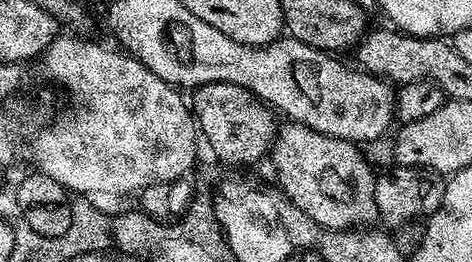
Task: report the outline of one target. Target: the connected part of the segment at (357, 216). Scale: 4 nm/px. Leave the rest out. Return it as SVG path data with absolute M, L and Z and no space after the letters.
M284 122L279 125L276 139L270 149L270 161L276 167L278 187L304 216L314 218L323 228L333 230L352 230L357 226L368 226L371 220L378 217L378 206L374 202L374 186L377 173L372 172L368 160L361 149L350 140L339 140L326 134L318 134L318 130L310 130L304 124Z

